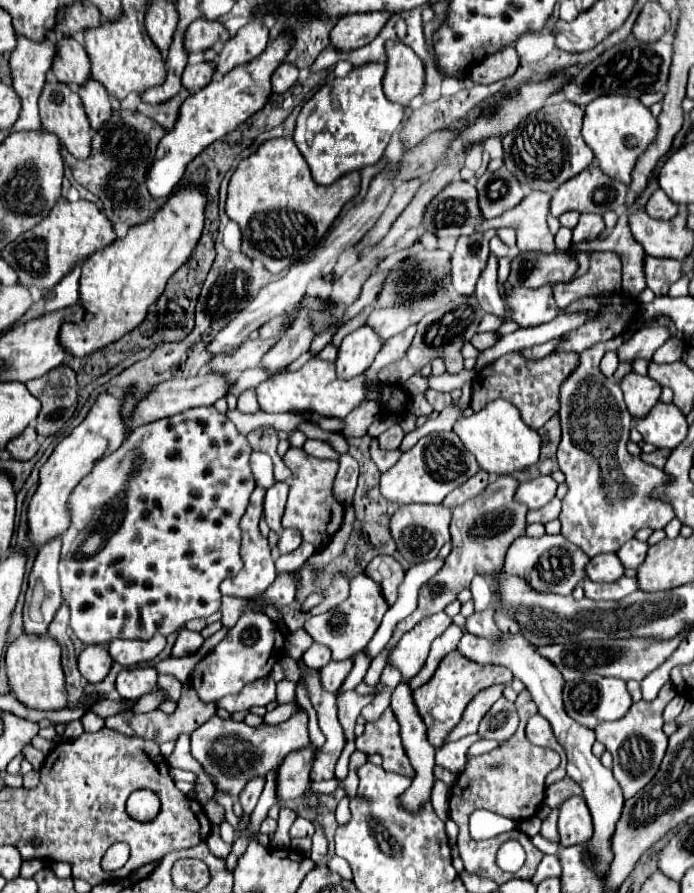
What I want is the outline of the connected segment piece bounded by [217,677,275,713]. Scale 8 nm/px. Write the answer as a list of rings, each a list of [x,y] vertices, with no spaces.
[[[263,677],[259,681],[249,683],[241,693],[223,697],[217,707],[225,707],[229,713],[233,711],[247,711],[253,705],[267,705],[275,701],[275,681],[271,677]]]

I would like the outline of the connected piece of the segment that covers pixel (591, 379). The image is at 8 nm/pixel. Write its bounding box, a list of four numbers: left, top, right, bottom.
[557,343,675,557]

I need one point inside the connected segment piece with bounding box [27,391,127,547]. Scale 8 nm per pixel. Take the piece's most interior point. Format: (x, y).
(103, 430)

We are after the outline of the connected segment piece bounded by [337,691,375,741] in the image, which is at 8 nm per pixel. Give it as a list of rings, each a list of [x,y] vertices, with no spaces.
[[[349,691],[349,693],[339,693],[337,695],[337,707],[339,707],[339,721],[343,725],[343,731],[347,735],[347,741],[353,741],[355,739],[355,719],[359,717],[361,709],[373,701],[375,695],[359,695],[355,691]]]

